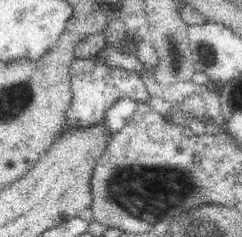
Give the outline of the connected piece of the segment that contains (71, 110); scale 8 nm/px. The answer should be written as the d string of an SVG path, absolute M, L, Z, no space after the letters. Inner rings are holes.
M89 57L88 59L75 58L72 60L69 69L72 98L70 106L65 112L63 127L53 138L54 141L66 136L68 130L72 130L72 128L84 130L84 128L92 128L92 126L103 122L106 110L120 97L131 96L132 99L139 103L144 103L148 98L148 91L146 91L136 72L129 72L124 68L110 66L95 57Z

